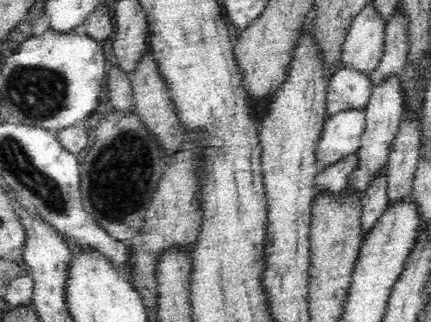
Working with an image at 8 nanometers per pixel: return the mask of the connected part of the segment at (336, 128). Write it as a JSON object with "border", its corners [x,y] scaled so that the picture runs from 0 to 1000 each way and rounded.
{"border":[[[812,335],[768,363],[747,401],[733,466],[735,503],[763,519],[835,460],[835,429],[849,404],[845,335]]]}

